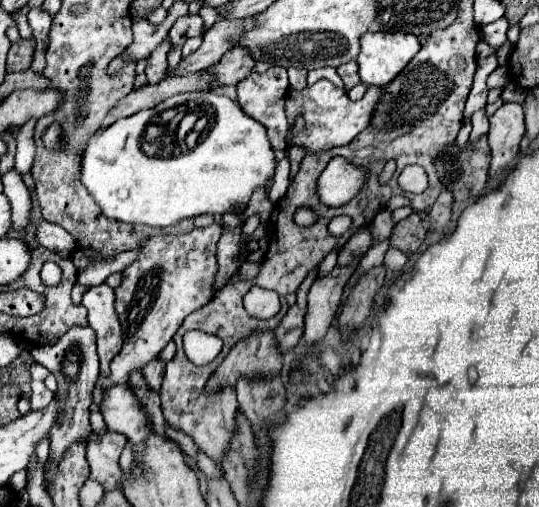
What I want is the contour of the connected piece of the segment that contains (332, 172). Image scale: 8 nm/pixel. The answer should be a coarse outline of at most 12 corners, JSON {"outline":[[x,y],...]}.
{"outline":[[342,158],[330,160],[318,178],[326,206],[350,202],[366,172]]}

